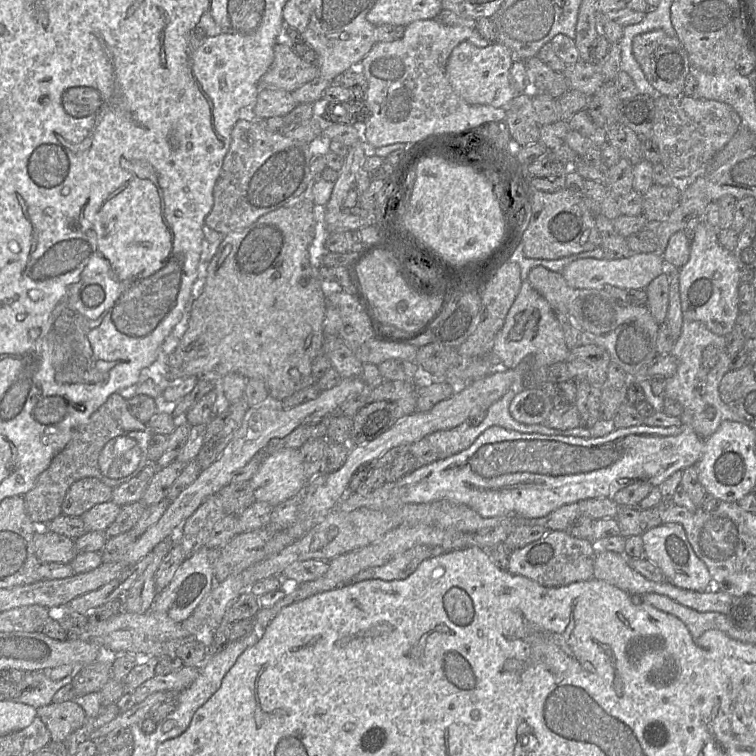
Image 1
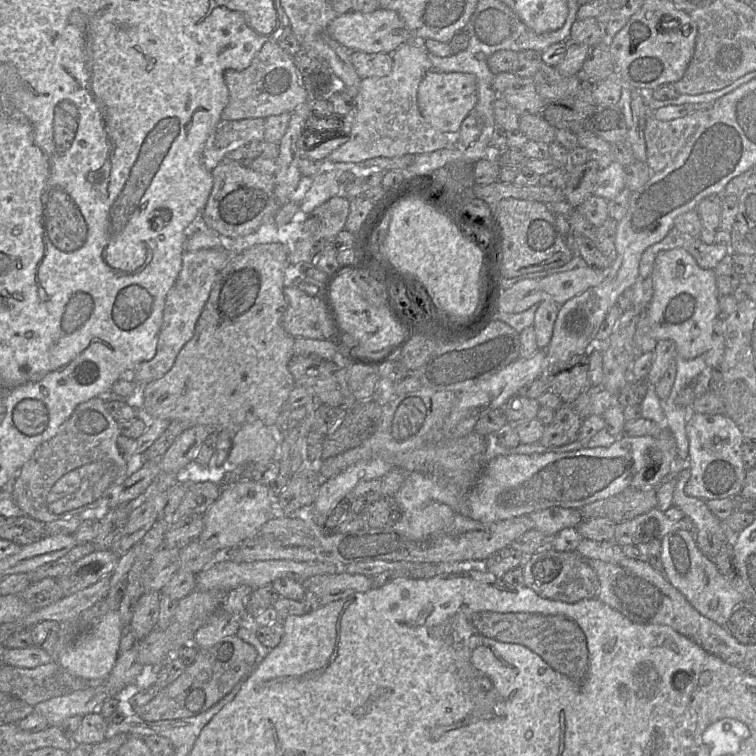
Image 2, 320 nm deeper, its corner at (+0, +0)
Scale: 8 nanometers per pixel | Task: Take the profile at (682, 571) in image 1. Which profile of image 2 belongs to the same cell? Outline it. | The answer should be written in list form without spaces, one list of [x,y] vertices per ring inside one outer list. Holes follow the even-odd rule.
[[[678,529],[661,540],[662,573],[687,601],[703,616],[724,626],[734,610],[743,604],[743,596],[719,572],[714,562],[698,548],[694,535]]]

